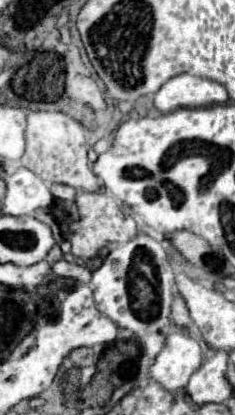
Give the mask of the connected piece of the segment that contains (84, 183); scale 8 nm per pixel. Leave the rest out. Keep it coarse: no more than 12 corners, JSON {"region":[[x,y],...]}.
{"region":[[30,111],[22,165],[46,183],[98,191],[84,127]]}

